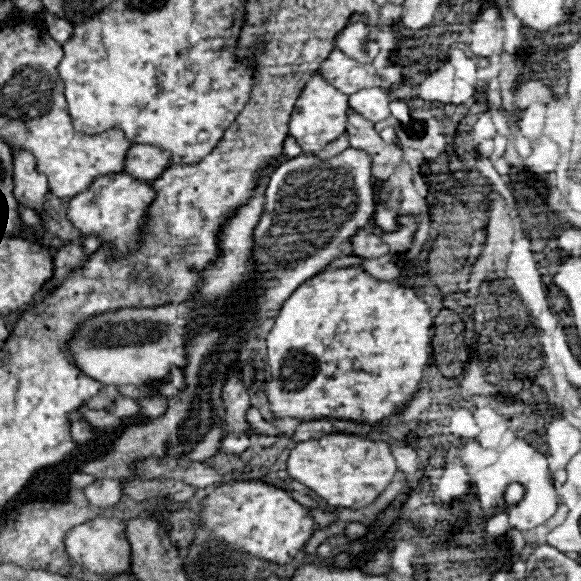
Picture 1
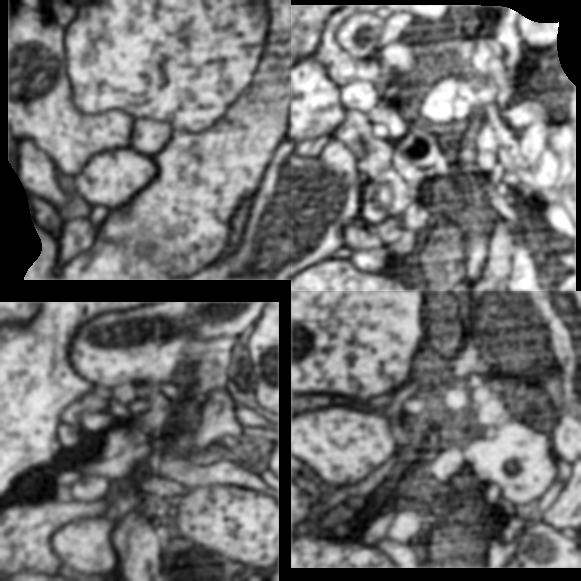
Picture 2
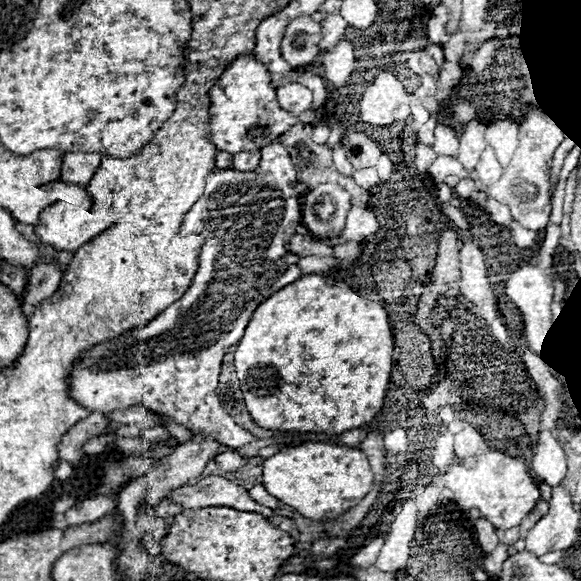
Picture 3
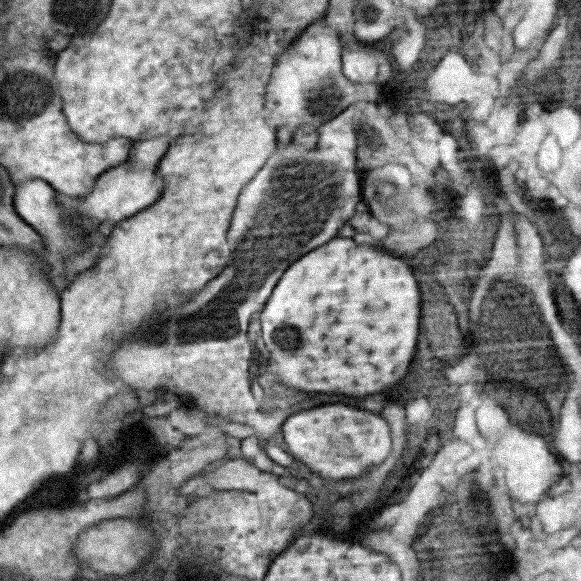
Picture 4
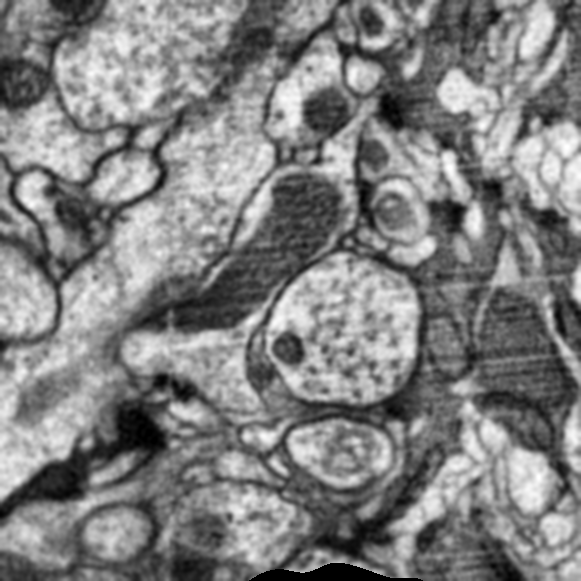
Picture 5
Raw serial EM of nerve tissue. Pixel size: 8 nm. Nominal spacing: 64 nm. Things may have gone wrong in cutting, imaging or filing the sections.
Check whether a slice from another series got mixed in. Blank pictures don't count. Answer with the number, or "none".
none

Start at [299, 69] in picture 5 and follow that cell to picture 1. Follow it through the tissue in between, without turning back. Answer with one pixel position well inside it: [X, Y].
[321, 116]

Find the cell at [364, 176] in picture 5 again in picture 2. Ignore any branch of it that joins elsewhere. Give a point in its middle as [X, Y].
[374, 156]

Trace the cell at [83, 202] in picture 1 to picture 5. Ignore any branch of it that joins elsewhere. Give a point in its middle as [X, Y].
[121, 178]

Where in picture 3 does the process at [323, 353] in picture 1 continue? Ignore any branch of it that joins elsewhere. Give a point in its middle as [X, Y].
[317, 357]

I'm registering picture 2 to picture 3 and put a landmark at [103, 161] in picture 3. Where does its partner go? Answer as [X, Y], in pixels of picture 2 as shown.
[175, 127]

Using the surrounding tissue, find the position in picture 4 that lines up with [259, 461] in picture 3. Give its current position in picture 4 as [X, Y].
[280, 421]

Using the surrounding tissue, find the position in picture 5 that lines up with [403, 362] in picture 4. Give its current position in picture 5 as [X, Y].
[405, 375]

